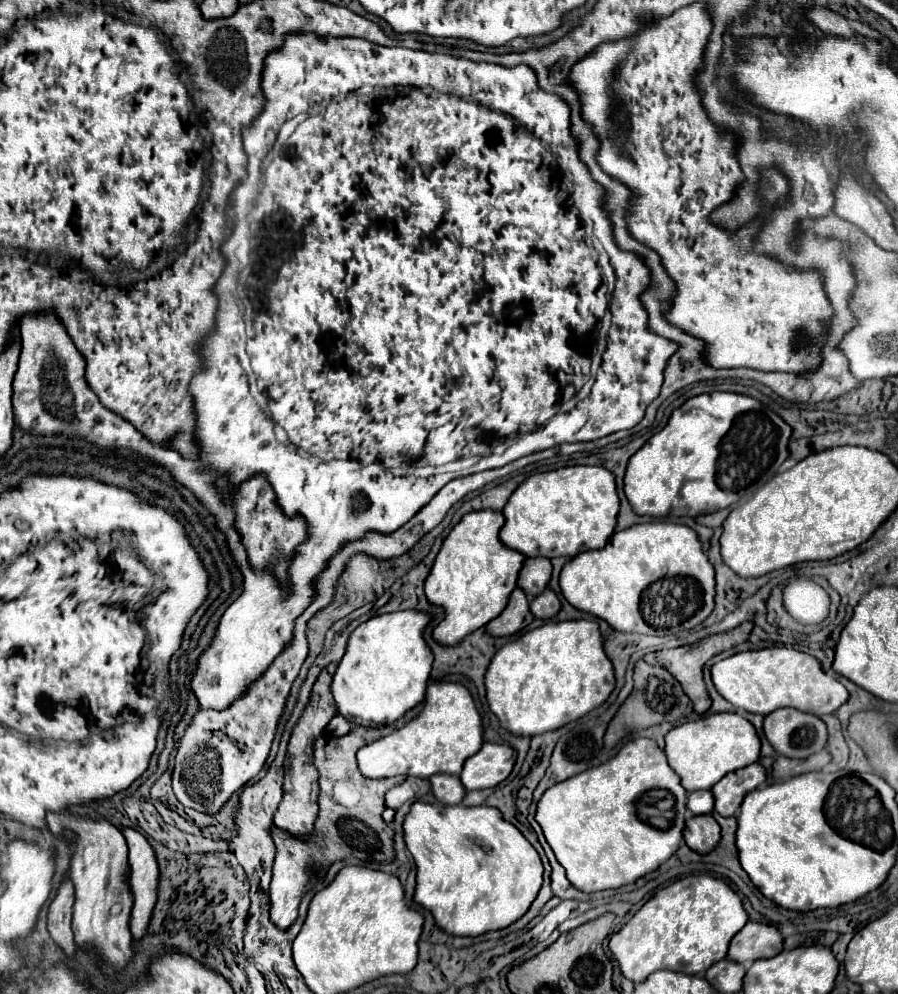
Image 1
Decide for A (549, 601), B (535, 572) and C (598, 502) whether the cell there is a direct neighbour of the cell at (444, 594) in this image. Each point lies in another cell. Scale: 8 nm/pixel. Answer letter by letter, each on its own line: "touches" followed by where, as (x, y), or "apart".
A: apart
B: touches (519, 571)
C: touches (503, 542)

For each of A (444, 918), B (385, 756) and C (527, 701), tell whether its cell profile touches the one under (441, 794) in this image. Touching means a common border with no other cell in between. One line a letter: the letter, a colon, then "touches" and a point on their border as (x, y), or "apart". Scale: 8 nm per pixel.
A: touches (449, 804)
B: touches (444, 773)
C: apart

